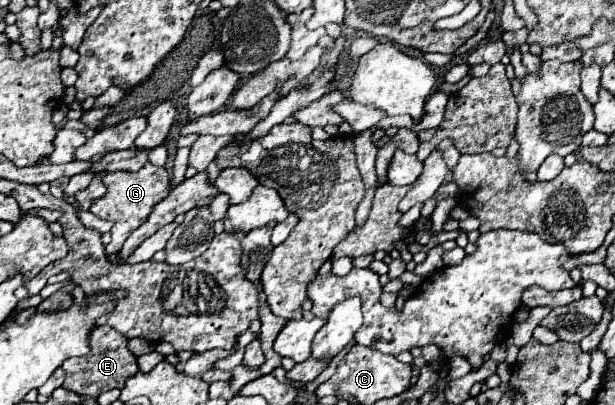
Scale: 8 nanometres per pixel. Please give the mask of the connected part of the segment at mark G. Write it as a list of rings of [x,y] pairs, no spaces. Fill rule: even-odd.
[[[152,163],[144,165],[140,171],[136,173],[126,173],[126,171],[116,171],[116,173],[106,173],[102,177],[102,183],[106,185],[106,195],[102,199],[98,199],[92,207],[90,213],[94,213],[100,219],[108,219],[114,223],[112,227],[112,241],[106,245],[106,255],[118,253],[126,241],[126,237],[140,227],[140,223],[144,223],[144,219],[148,217],[148,213],[152,211],[152,207],[164,199],[164,195],[168,195],[170,191],[170,177],[168,171],[164,167],[156,167]]]

